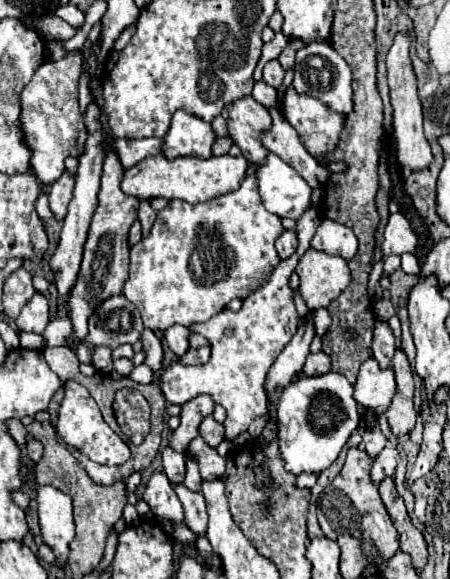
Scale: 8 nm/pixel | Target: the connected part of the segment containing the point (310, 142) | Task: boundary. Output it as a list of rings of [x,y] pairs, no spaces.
[[[288,88],[284,94],[282,114],[296,128],[302,144],[312,156],[324,156],[334,150],[344,126],[344,116],[338,116],[312,96],[294,92],[294,88]]]

